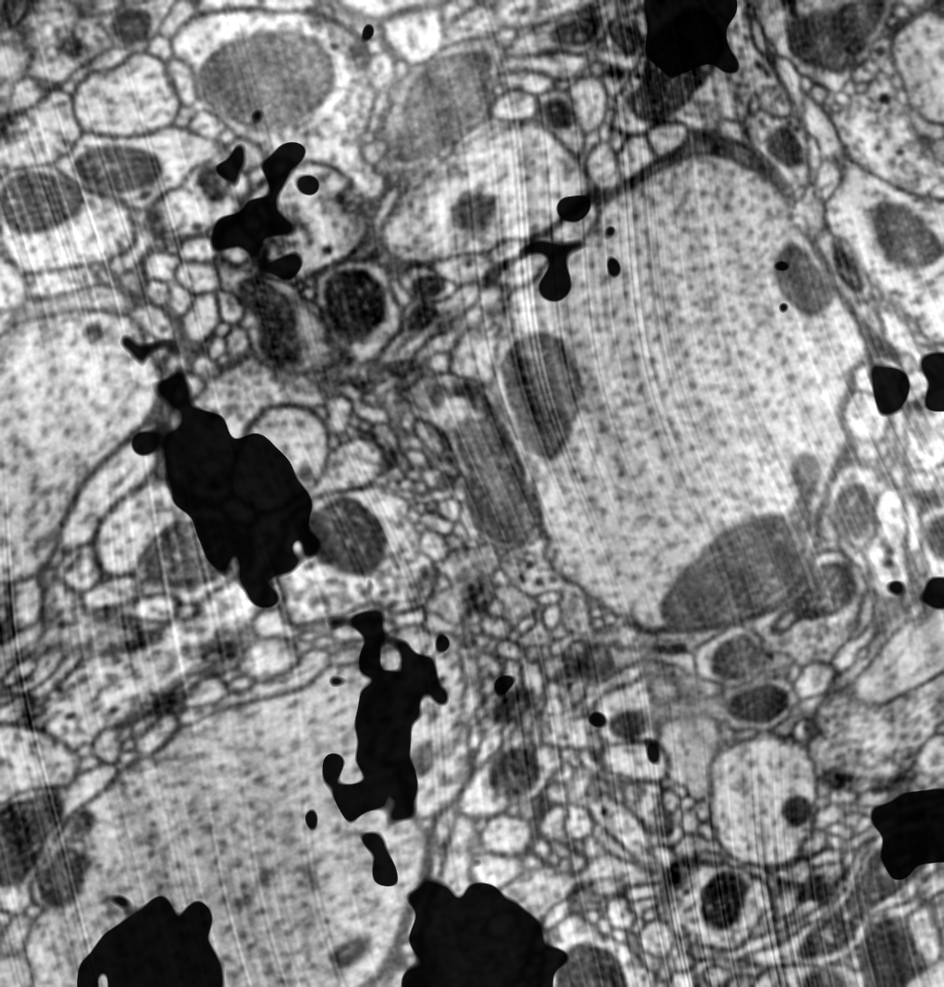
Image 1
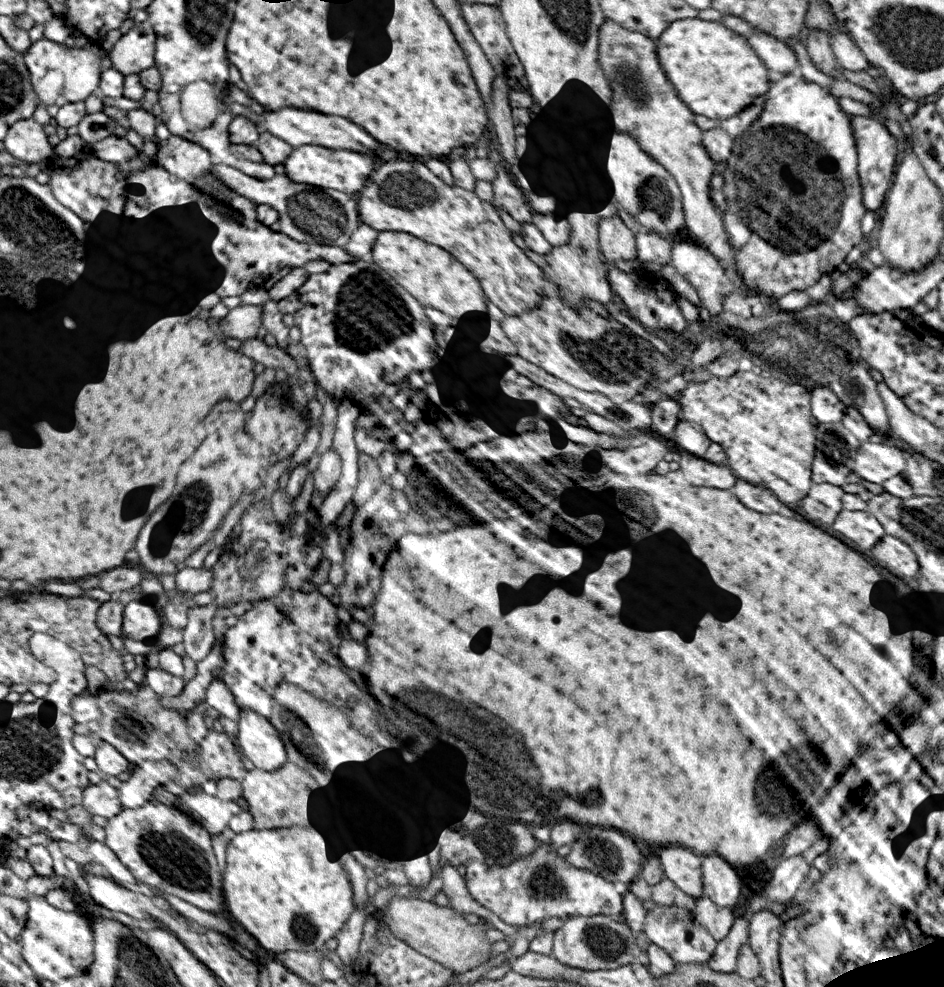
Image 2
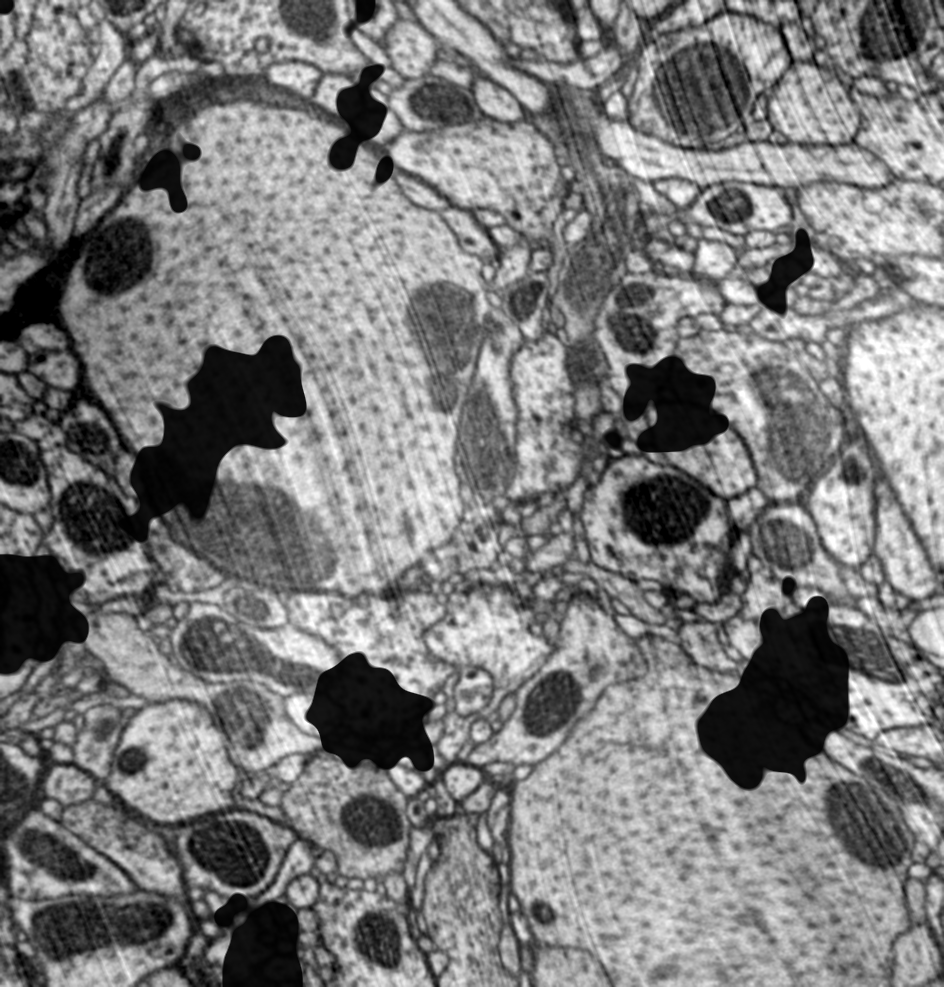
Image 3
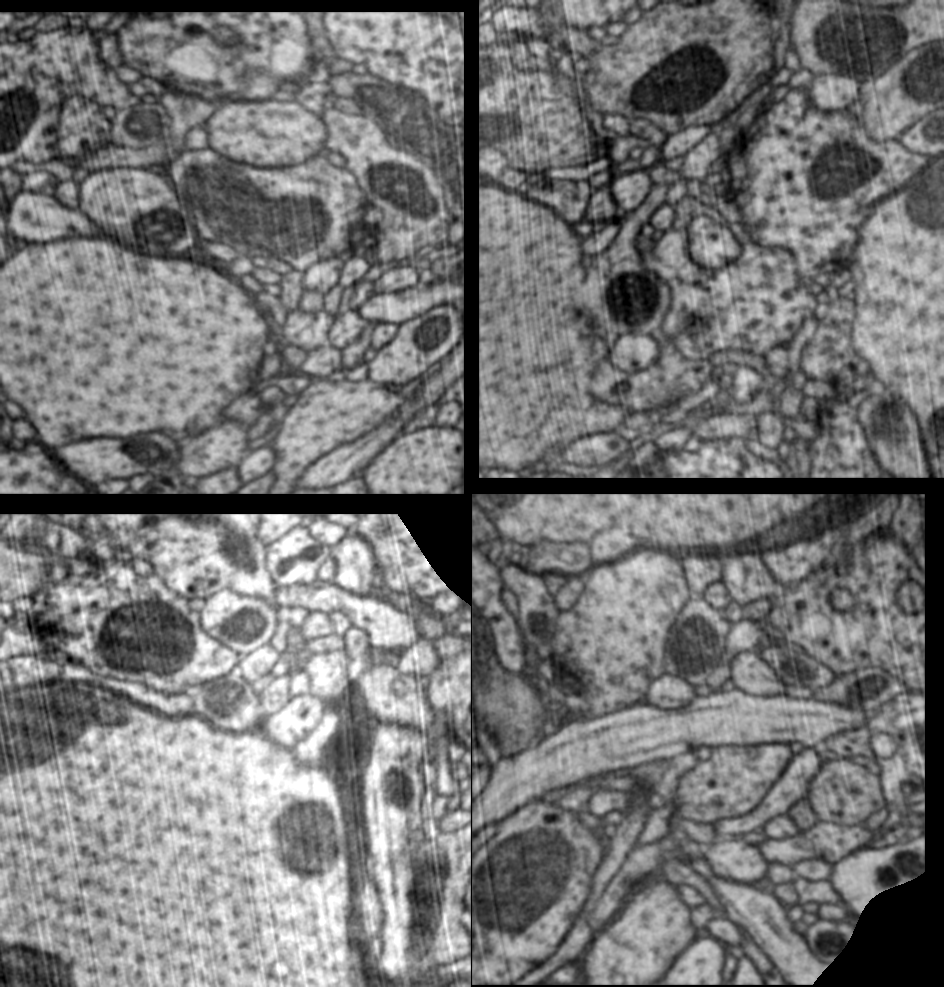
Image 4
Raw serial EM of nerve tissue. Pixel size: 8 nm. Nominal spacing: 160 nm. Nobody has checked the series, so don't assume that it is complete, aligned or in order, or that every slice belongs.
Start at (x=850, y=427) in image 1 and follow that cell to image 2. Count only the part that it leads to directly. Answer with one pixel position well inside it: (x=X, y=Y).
(x=684, y=868)

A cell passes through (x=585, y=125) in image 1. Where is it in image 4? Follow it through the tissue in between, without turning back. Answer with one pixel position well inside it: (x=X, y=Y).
(x=748, y=673)

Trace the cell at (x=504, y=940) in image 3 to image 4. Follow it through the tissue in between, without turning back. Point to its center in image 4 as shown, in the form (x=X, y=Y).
(x=487, y=160)

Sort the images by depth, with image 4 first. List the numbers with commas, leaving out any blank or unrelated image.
4, 3, 2, 1

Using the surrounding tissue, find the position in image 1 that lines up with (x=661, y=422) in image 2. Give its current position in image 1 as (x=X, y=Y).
(x=438, y=290)

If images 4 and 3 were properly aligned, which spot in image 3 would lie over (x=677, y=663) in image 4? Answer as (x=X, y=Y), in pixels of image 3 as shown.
(x=461, y=102)

